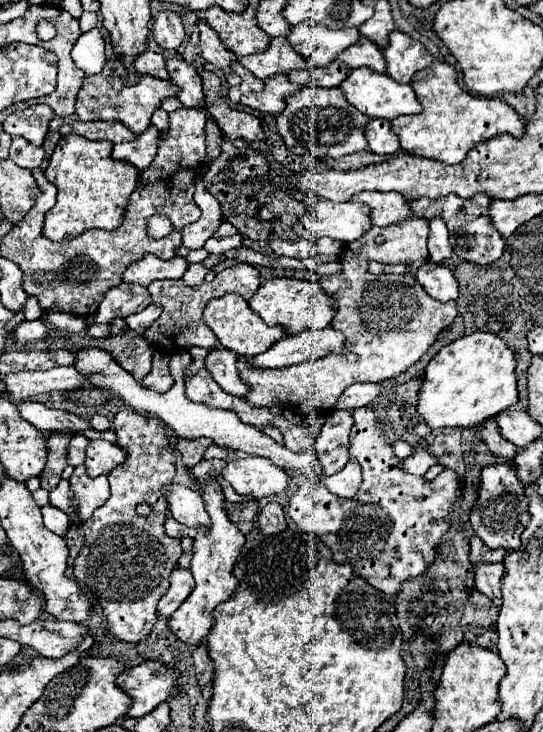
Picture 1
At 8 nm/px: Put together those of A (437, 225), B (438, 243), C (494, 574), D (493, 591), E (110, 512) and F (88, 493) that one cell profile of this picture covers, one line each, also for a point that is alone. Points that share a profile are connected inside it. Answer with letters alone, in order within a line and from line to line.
A B
C D
E
F

